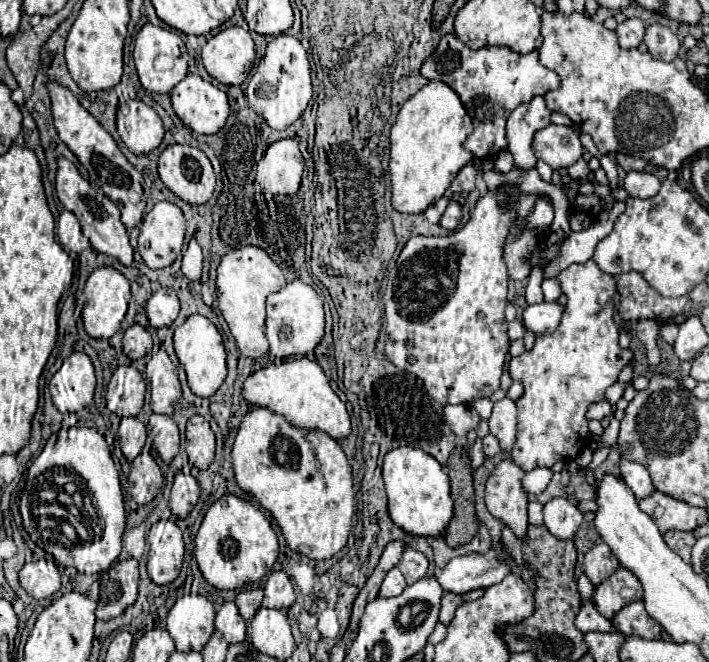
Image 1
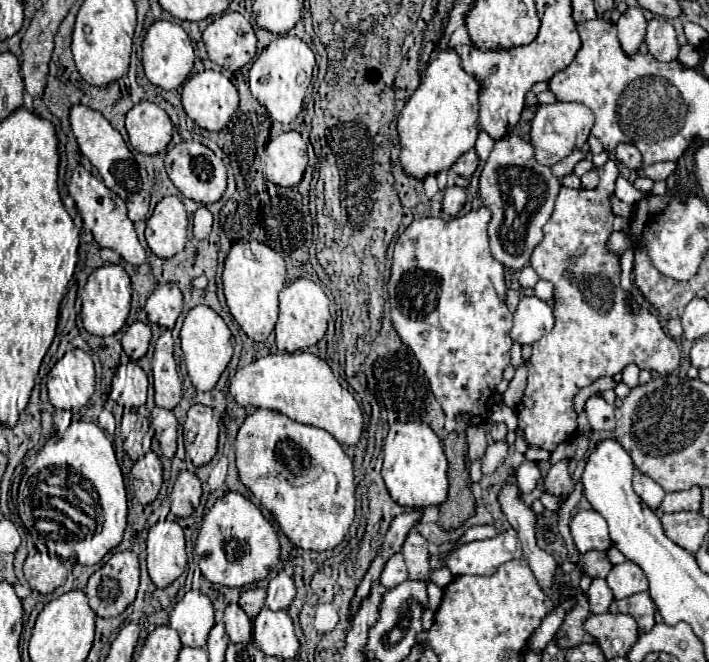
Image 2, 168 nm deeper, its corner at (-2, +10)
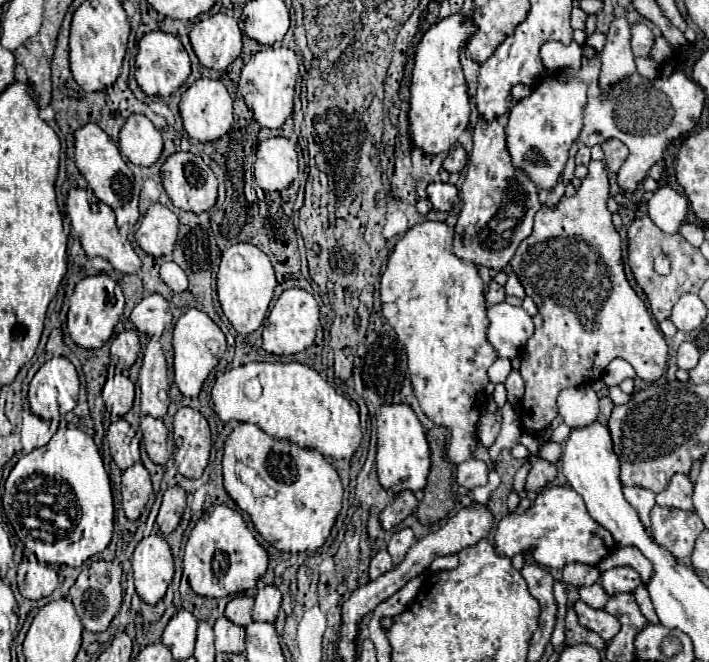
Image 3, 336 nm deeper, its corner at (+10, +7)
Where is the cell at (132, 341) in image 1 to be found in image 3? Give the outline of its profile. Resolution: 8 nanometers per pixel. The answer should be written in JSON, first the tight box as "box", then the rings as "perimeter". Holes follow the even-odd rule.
{"box":[110,330,140,370],"perimeter":[[[124,330],[120,332],[110,346],[110,354],[112,354],[112,362],[120,368],[120,370],[128,370],[138,354],[140,354],[140,340],[138,334],[134,330]]]}

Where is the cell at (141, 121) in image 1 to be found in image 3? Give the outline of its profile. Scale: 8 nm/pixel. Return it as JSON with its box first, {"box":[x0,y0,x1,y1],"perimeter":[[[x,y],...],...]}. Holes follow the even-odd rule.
{"box":[120,114,162,166],"perimeter":[[[132,114],[120,132],[120,152],[136,166],[152,166],[162,154],[162,136],[146,116]]]}

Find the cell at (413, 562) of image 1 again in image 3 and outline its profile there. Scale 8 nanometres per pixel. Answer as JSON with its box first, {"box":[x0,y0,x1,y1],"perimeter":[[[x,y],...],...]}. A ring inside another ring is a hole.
{"box":[388,528,414,564],"perimeter":[[[402,528],[398,532],[392,534],[390,542],[388,542],[388,552],[394,560],[394,564],[400,564],[408,552],[408,548],[414,544],[414,534],[410,528]]]}

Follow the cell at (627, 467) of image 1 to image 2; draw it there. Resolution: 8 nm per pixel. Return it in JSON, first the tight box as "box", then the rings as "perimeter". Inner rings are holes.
{"box":[634,469,664,511],"perimeter":[[[638,469],[634,471],[634,491],[640,495],[640,499],[650,507],[650,509],[654,509],[656,511],[656,507],[660,505],[660,501],[664,499],[664,489],[656,483],[656,481],[652,481],[648,475],[644,475],[644,473],[640,473]]]}

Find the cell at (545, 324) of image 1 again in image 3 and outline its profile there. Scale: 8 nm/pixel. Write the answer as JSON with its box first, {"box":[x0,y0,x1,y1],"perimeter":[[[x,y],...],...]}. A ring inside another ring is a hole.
{"box":[486,302,534,358],"perimeter":[[[500,302],[488,308],[490,326],[486,330],[488,342],[494,346],[498,358],[516,358],[534,332],[532,318],[522,306]]]}

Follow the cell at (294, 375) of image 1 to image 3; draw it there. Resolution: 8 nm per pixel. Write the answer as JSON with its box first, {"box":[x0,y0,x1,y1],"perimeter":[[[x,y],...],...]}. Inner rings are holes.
{"box":[212,362,362,458],"perimeter":[[[252,362],[232,368],[216,378],[212,386],[212,402],[222,422],[238,420],[256,424],[272,438],[318,450],[328,458],[350,458],[362,442],[356,408],[336,394],[336,390],[316,370],[298,362]]]}

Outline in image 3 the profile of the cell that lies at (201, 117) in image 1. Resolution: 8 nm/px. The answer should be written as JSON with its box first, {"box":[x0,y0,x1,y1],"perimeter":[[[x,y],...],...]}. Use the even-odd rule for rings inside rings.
{"box":[180,78,234,142],"perimeter":[[[200,78],[196,80],[180,100],[180,114],[184,120],[184,128],[190,138],[200,142],[214,142],[226,136],[234,124],[234,112],[232,112],[232,98],[226,90],[226,86],[220,80],[212,78]]]}

